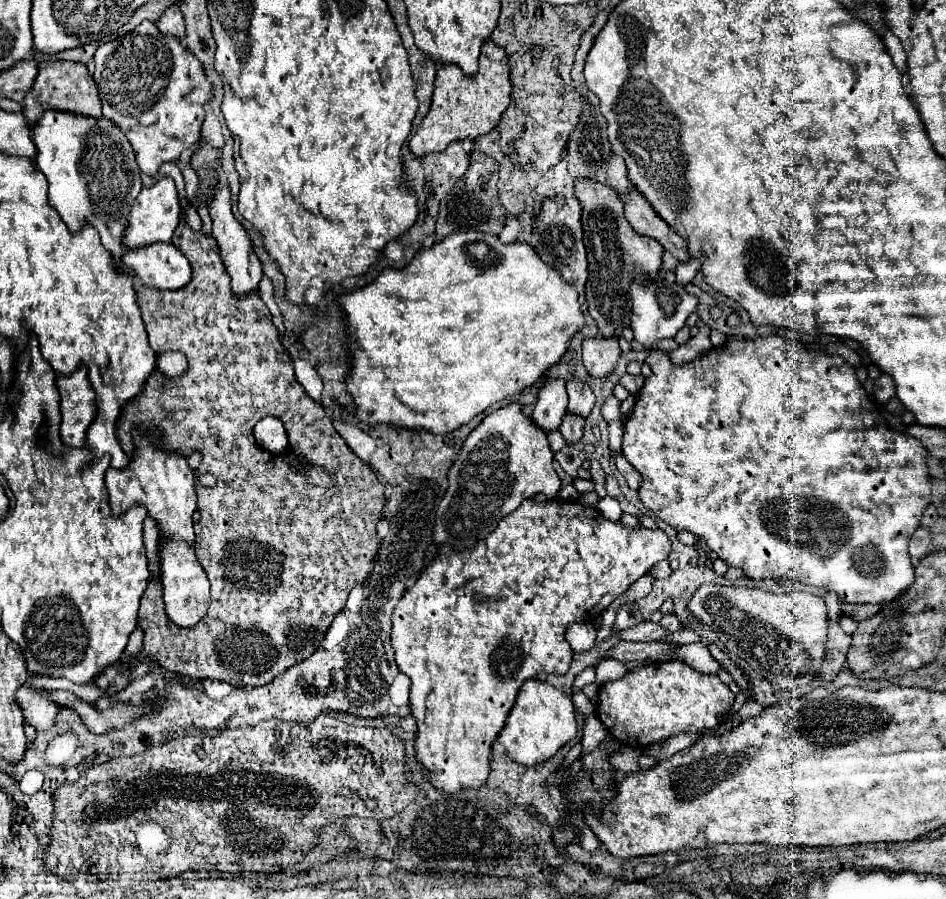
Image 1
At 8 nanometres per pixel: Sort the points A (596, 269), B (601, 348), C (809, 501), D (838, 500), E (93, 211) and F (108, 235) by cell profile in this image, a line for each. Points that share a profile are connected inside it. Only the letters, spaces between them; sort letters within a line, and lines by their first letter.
A
B
C D
E F

